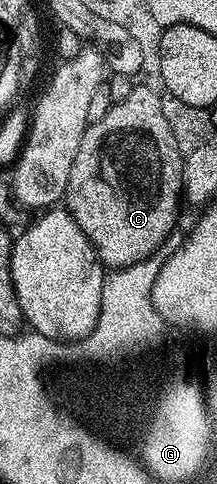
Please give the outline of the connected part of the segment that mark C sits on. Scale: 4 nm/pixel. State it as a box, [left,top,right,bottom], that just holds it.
[64,83,184,270]

